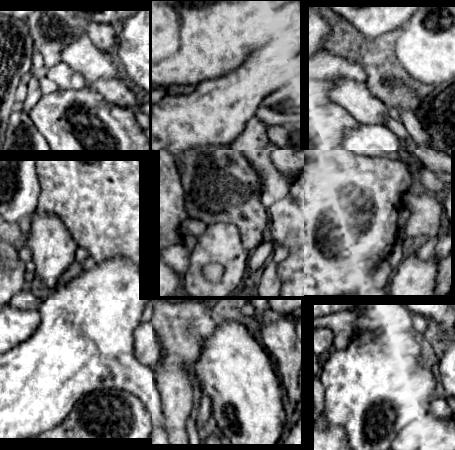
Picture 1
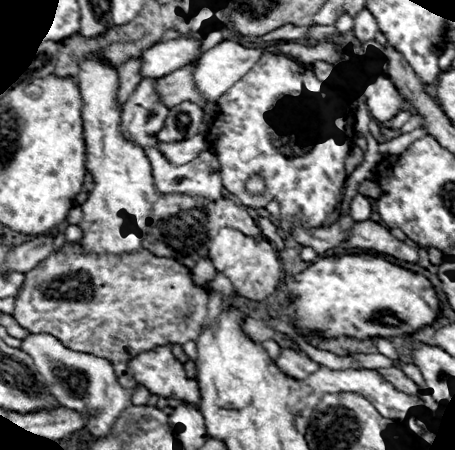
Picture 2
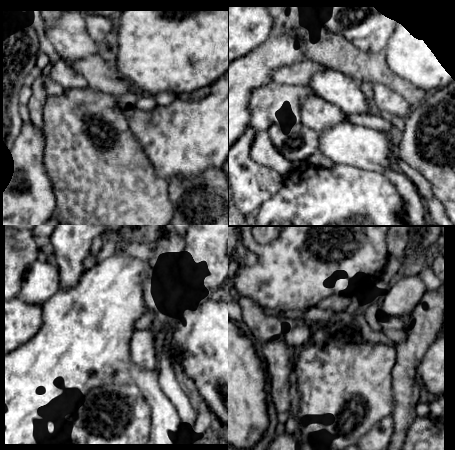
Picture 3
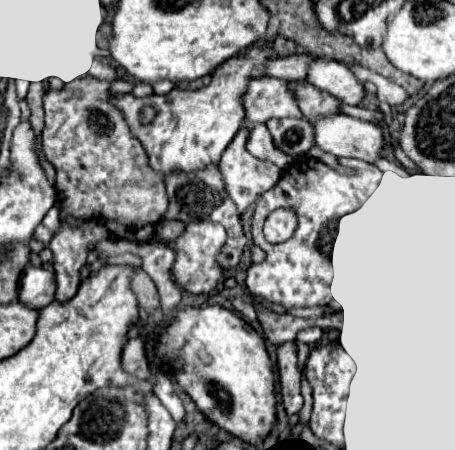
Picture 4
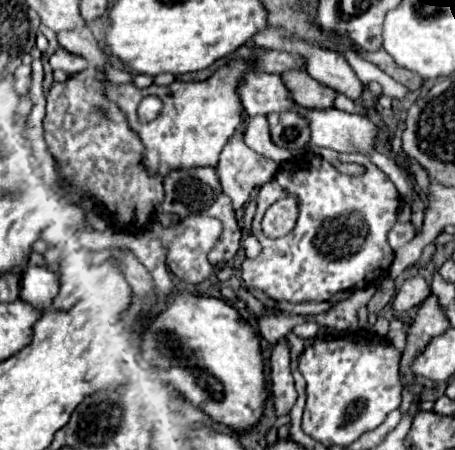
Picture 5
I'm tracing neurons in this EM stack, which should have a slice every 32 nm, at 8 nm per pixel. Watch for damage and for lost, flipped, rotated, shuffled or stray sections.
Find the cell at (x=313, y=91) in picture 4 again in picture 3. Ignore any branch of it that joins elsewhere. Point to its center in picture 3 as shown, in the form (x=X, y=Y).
(x=318, y=116)

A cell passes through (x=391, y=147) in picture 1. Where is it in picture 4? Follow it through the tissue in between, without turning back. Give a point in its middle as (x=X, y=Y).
(x=342, y=136)

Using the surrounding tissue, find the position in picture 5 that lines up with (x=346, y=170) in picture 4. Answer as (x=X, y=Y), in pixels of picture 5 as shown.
(x=345, y=166)

